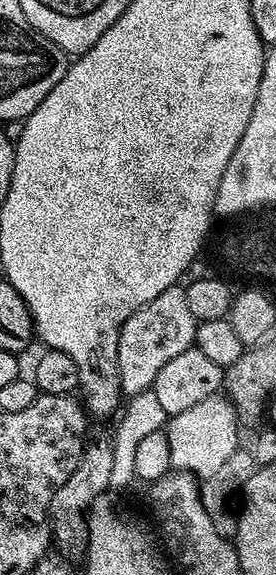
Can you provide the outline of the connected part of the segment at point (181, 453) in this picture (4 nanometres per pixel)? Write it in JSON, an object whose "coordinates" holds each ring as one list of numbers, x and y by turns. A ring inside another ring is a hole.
{"coordinates":[[222,394,201,401,201,405,193,405,193,409,185,409,185,413,177,413,166,420,165,432,171,450,172,468,186,471,196,477,212,475,233,453,240,450,241,443,235,440,237,420,231,400]]}

